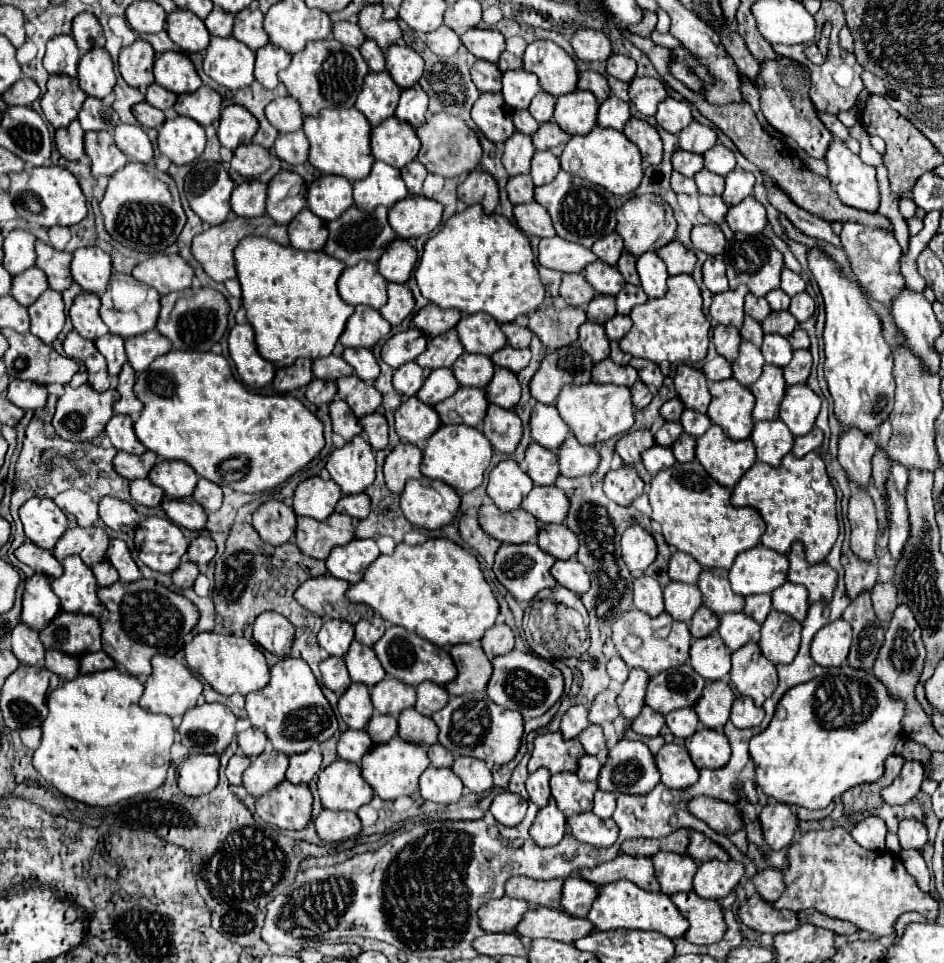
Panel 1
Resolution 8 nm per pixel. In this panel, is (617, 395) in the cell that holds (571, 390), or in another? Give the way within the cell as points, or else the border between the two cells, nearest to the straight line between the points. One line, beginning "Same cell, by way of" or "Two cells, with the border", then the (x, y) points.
Same cell, by way of (592, 391)

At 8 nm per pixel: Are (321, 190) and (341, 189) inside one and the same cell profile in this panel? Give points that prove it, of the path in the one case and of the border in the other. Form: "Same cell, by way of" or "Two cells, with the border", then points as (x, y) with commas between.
Same cell, by way of (331, 191)

